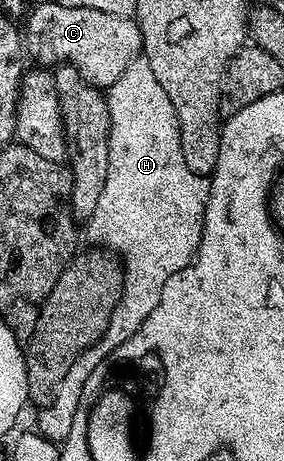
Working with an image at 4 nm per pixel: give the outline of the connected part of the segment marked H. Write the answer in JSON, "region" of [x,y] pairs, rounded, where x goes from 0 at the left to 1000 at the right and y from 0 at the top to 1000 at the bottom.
{"region":[[[486,121],[447,139],[444,152],[423,161],[405,182],[377,189],[384,215],[384,249],[391,252],[391,295],[384,297],[384,354],[377,356],[377,399],[363,399],[363,425],[349,425],[349,443],[335,460],[310,473],[317,527],[345,536],[394,542],[426,562],[440,579],[440,623],[433,642],[391,677],[391,694],[377,703],[377,720],[331,751],[313,751],[264,781],[271,803],[327,800],[327,785],[359,785],[419,746],[461,738],[489,711],[504,711],[504,694],[546,677],[560,651],[574,642],[574,616],[616,599],[644,581],[658,581],[694,551],[715,512],[722,453],[736,432],[736,386],[673,373],[658,364],[658,347],[644,347],[637,319],[637,280],[616,243],[616,226],[602,226],[602,208],[588,208],[574,182],[532,156],[532,139]]]}

